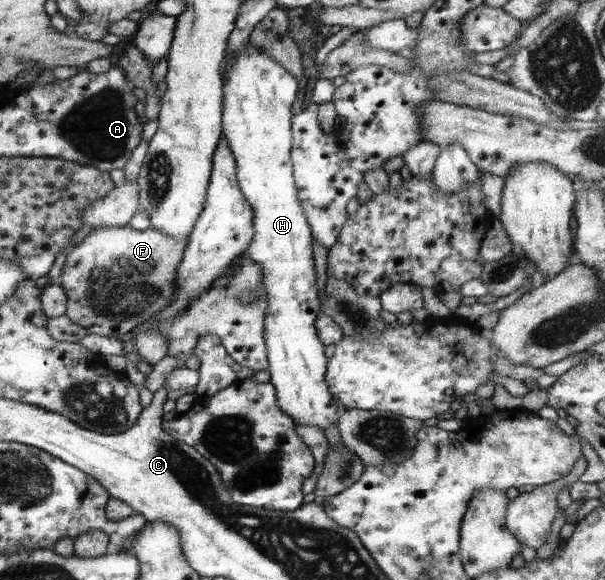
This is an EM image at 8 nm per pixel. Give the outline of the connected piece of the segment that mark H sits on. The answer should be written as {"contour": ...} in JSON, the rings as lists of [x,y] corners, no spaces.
{"contour":[[[251,41],[249,43],[245,43],[245,47],[235,55],[235,59],[233,61],[227,61],[227,63],[222,64],[222,73],[223,73],[223,111],[222,111],[222,130],[223,136],[227,139],[227,143],[229,143],[230,151],[234,156],[237,165],[237,181],[239,183],[239,187],[245,195],[245,199],[247,199],[247,203],[251,205],[253,209],[253,231],[254,236],[253,240],[251,240],[251,244],[247,246],[247,258],[252,259],[257,265],[259,265],[261,269],[261,279],[263,279],[263,289],[265,290],[265,295],[267,299],[267,313],[265,314],[265,323],[264,323],[264,337],[265,343],[267,347],[267,356],[268,356],[268,369],[271,379],[271,385],[274,386],[277,395],[277,404],[279,404],[279,408],[284,411],[286,415],[289,415],[293,422],[296,425],[309,425],[310,427],[319,427],[321,431],[325,431],[325,429],[333,422],[337,422],[341,412],[342,412],[342,404],[337,403],[335,399],[331,396],[331,393],[328,391],[326,382],[325,382],[325,374],[328,363],[328,358],[324,355],[324,347],[325,344],[319,339],[317,335],[317,330],[315,327],[315,320],[317,319],[320,312],[320,301],[318,297],[318,286],[315,281],[317,281],[317,273],[315,272],[315,261],[313,260],[313,237],[311,237],[311,226],[309,226],[309,222],[307,221],[307,216],[303,211],[303,206],[301,206],[301,200],[298,198],[298,189],[295,183],[294,175],[293,175],[293,165],[291,163],[291,151],[292,151],[292,117],[293,117],[293,109],[291,105],[293,105],[293,101],[295,101],[295,95],[297,95],[297,91],[299,91],[297,84],[299,80],[293,75],[293,73],[289,73],[285,67],[279,65],[277,61],[273,61],[267,53],[263,53],[263,51],[259,51]]]}

